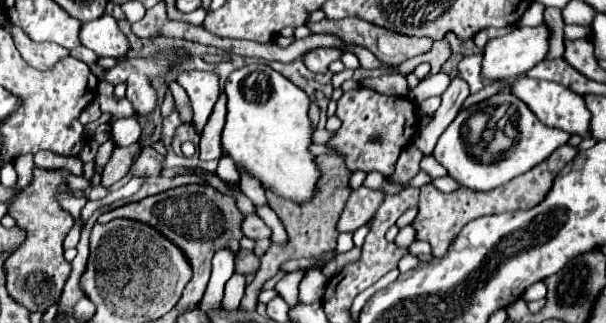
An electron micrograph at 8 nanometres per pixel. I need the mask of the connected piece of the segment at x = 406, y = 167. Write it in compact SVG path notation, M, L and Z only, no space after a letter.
M414 144L408 146L406 150L402 150L402 154L400 154L400 158L396 162L396 170L388 178L388 182L390 184L394 184L394 182L408 182L410 178L414 178L420 172L420 168L418 168L420 160L422 160L422 154L420 154L420 150L416 150Z

